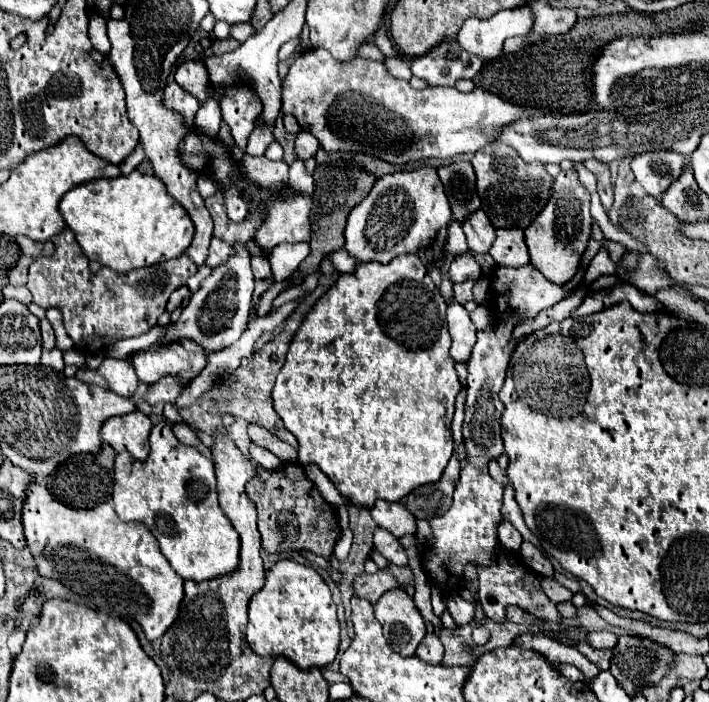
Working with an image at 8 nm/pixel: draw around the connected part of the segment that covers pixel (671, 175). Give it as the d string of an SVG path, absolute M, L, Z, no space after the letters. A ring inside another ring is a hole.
M652 151L632 159L636 181L656 199L682 175L684 165L690 165L690 157L672 151Z

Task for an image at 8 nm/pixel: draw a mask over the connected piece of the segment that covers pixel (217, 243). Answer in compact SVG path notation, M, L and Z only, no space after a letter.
M214 237L214 239L212 239L212 245L210 245L210 255L208 255L208 259L206 259L206 265L214 269L216 265L222 265L228 257L232 257L232 247Z

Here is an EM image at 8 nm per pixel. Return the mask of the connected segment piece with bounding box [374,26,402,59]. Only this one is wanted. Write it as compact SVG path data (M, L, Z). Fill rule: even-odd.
M384 26L380 27L380 31L376 33L376 37L374 37L374 41L376 41L376 45L378 45L378 49L386 55L386 57L402 57L400 55L400 51L394 47L394 43L392 43L390 37L388 36L387 30L384 29Z

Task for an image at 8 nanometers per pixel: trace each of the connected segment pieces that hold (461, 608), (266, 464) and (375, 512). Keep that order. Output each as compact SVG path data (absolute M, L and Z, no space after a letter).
M448 597L446 605L458 625L466 625L474 619L474 605L462 597Z
M252 442L250 444L250 456L254 457L254 461L256 461L258 465L270 471L278 470L282 466L282 461L274 454L259 445L254 445Z
M380 499L372 507L372 517L378 527L390 531L394 537L416 533L416 517L408 513L404 503L390 503L390 501Z

